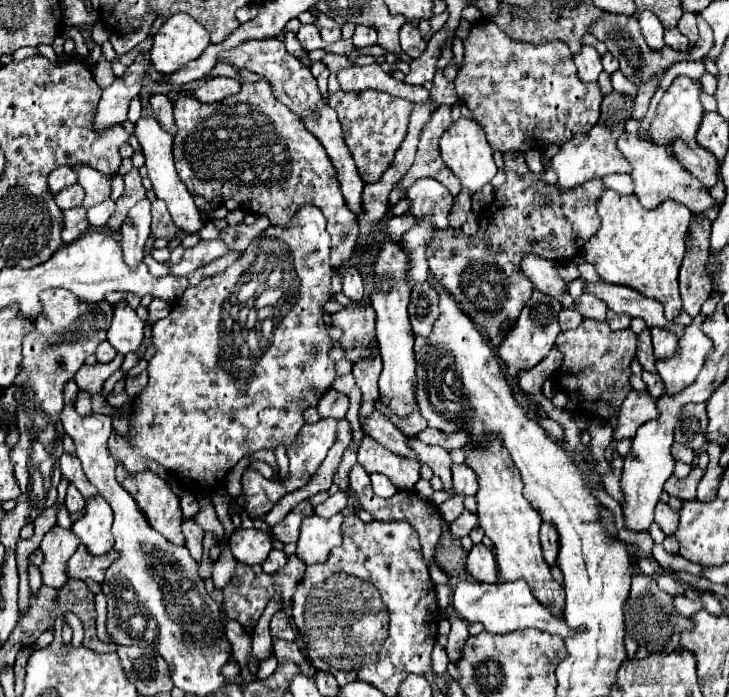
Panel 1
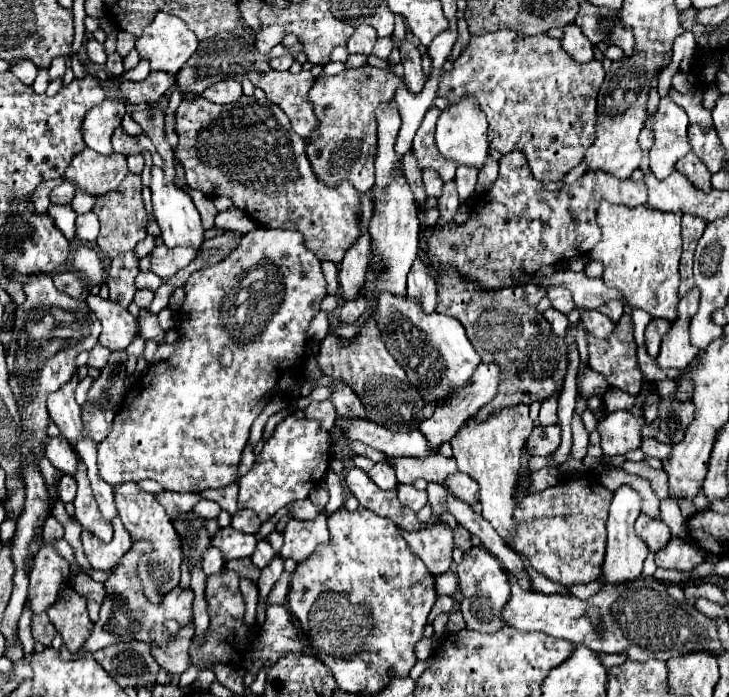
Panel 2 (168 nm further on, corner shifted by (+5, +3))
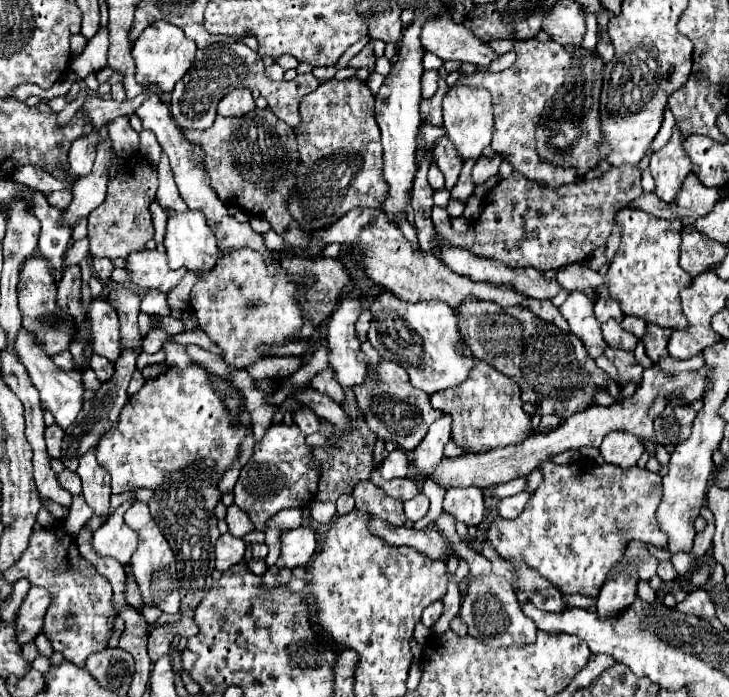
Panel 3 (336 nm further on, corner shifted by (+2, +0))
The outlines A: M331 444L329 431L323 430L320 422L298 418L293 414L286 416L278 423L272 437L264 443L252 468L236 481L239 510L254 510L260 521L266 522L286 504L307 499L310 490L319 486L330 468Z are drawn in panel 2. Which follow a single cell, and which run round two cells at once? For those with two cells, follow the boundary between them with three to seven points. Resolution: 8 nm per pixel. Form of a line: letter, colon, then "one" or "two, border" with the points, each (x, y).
A: one

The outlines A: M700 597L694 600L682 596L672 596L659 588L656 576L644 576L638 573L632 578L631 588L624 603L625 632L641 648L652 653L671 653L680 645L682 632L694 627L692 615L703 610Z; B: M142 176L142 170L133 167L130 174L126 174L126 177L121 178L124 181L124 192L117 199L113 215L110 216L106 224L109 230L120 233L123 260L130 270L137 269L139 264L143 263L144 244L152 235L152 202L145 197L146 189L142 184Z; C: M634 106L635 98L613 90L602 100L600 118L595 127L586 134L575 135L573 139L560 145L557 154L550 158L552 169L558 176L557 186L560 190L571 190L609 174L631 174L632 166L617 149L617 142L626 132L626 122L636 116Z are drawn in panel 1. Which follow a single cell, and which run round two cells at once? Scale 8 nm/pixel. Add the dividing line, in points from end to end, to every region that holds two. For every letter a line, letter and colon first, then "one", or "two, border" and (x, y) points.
A: two, border (674, 596), (672, 600), (674, 608), (679, 613), (689, 617)
B: two, border (145, 198), (141, 199), (126, 214), (121, 224), (120, 232)
C: one

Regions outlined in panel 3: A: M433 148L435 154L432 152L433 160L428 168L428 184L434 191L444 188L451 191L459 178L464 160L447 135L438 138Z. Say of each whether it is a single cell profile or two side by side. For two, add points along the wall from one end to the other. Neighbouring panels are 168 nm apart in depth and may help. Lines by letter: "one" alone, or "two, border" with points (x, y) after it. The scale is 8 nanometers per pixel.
A: two, border (433, 160), (443, 175), (444, 187)

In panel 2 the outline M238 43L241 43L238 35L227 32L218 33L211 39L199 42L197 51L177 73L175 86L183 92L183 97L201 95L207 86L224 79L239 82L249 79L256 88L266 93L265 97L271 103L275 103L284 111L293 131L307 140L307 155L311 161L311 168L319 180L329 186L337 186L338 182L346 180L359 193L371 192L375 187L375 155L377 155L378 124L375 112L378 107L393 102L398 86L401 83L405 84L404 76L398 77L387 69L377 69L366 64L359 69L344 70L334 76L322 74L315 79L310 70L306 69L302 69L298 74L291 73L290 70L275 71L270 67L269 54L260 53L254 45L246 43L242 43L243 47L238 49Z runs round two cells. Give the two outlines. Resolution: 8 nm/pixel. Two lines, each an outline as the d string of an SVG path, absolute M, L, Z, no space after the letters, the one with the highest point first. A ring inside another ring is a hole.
M227 32L218 33L211 39L199 42L197 51L177 73L175 86L183 92L183 97L201 95L207 86L224 79L234 79L239 82L249 79L256 88L266 93L265 97L271 103L275 103L284 111L293 131L305 140L309 140L314 131L319 128L319 119L316 118L310 98L307 98L315 82L310 70L302 69L298 74L291 73L290 70L275 71L270 67L269 54L260 53L254 45L246 43L242 43L243 47L238 49L238 43L241 43L238 35Z
M368 64L359 69L344 70L334 76L320 75L315 79L307 98L313 106L319 128L307 140L307 155L311 161L315 175L319 180L337 186L338 182L346 180L359 193L371 192L375 187L375 155L377 155L377 119L375 112L378 107L393 102L398 86L405 84L404 76L398 77L387 69L380 69Z

